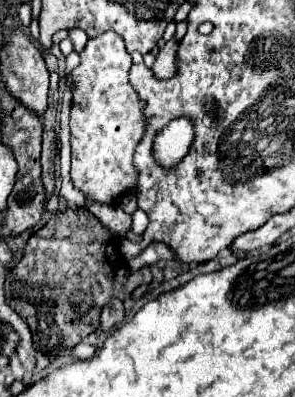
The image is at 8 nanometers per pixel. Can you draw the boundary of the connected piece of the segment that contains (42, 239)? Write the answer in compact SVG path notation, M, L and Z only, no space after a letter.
M67 208L57 212L41 230L29 238L21 262L17 262L15 268L11 268L7 274L5 296L7 304L29 324L37 352L53 358L73 350L87 334L95 332L103 306L117 296L131 292L135 286L139 284L131 282L129 266L117 250L117 238L109 234L89 210Z

